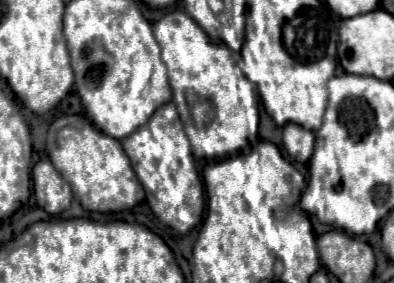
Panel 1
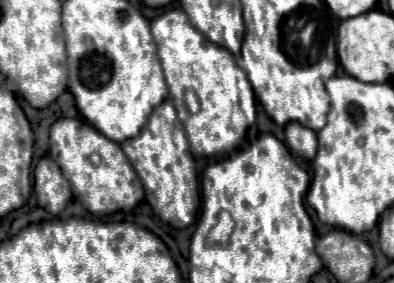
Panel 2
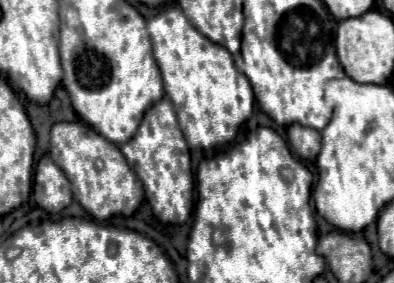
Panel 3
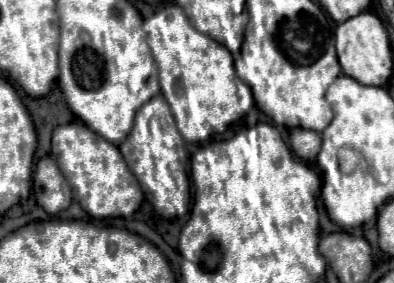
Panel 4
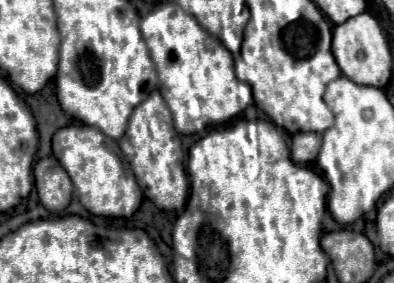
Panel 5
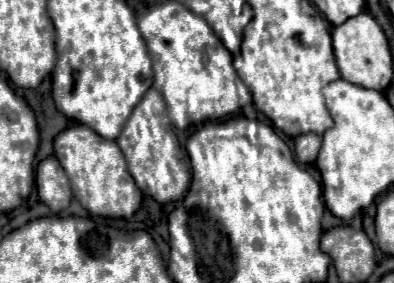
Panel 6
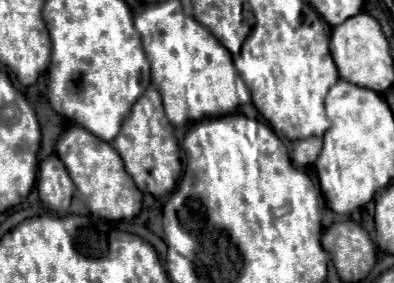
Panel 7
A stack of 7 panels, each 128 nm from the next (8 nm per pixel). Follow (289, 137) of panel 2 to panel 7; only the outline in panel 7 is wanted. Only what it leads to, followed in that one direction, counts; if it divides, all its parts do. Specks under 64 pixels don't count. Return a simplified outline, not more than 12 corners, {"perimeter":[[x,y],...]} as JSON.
{"perimeter":[[322,138],[292,144],[292,164],[312,166],[322,150]]}

